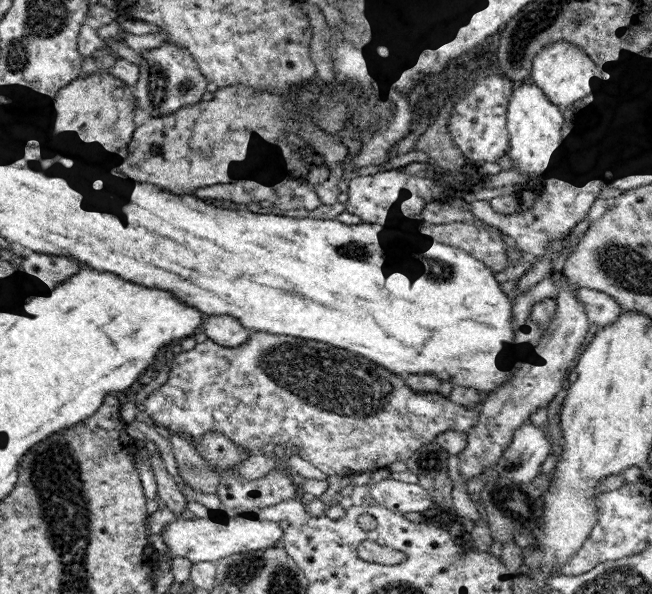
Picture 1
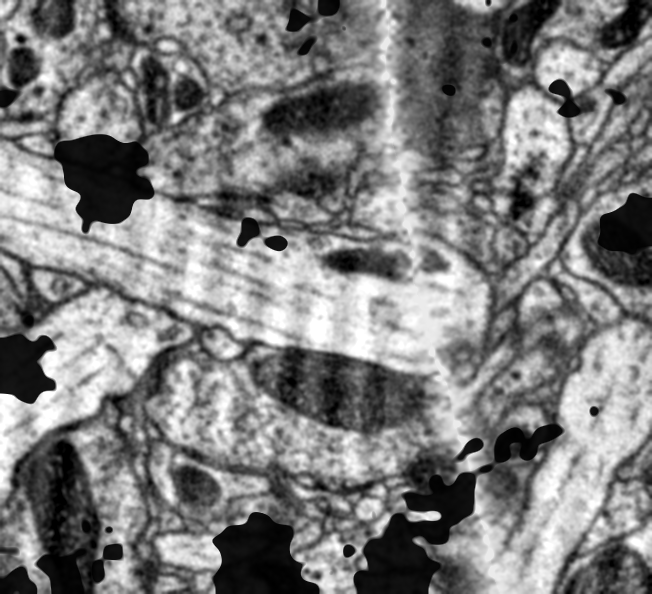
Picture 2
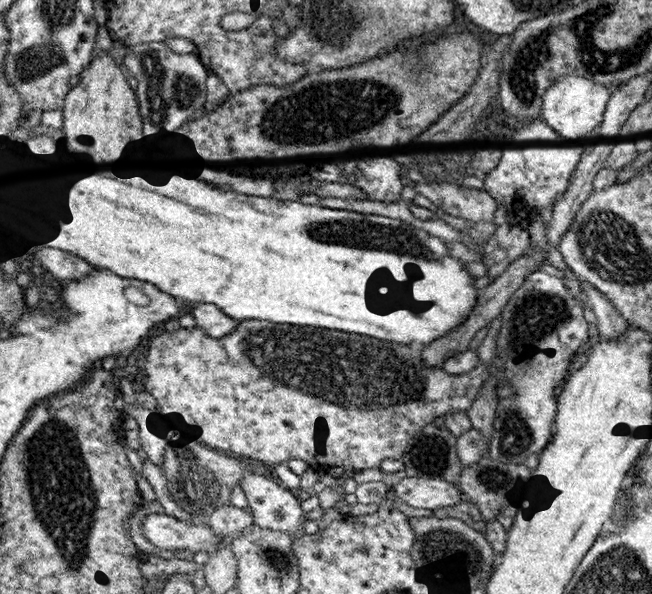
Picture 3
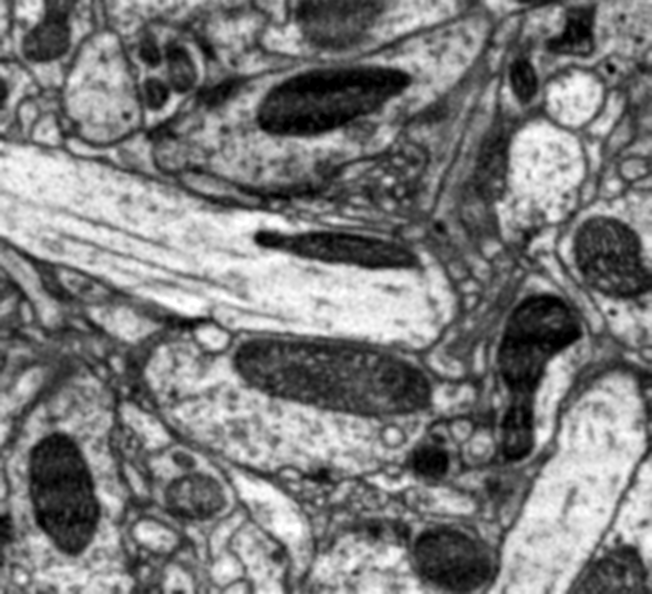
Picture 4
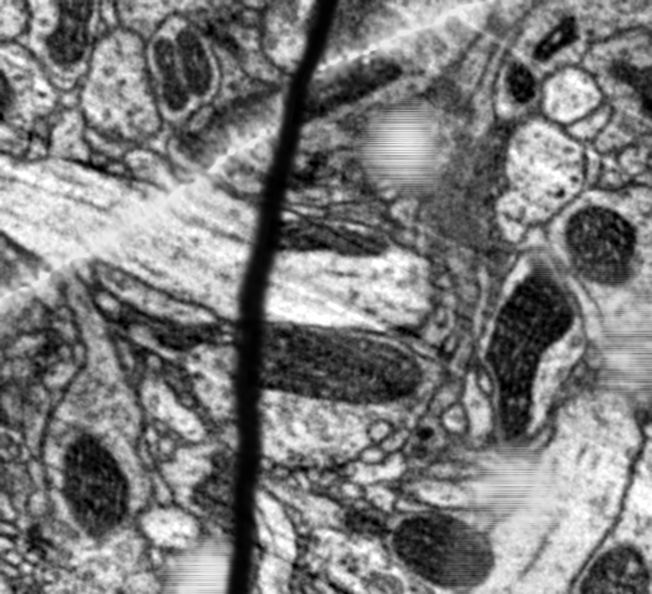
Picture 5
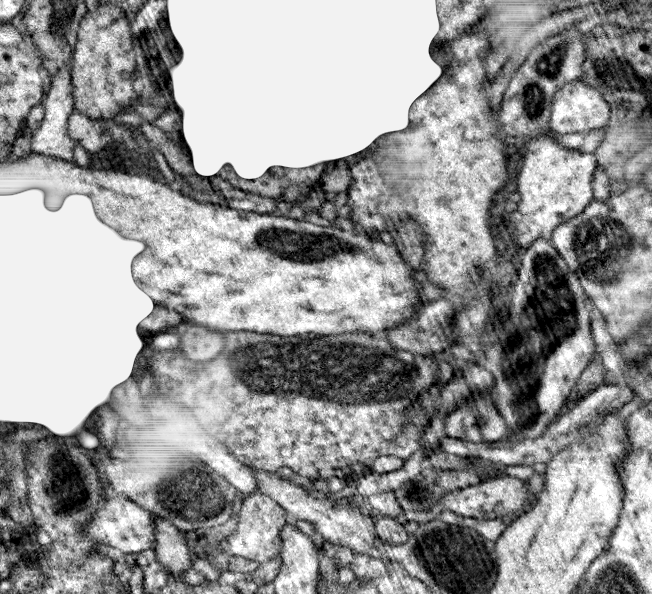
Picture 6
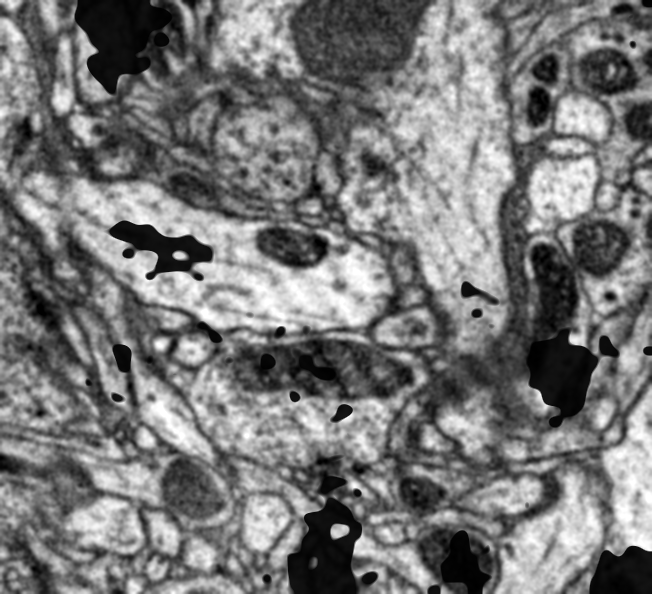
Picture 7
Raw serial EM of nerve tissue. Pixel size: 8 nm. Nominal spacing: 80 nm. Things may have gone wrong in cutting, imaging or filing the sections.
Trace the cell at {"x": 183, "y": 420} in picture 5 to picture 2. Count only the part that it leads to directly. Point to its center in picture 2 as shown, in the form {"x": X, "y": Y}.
{"x": 161, "y": 452}

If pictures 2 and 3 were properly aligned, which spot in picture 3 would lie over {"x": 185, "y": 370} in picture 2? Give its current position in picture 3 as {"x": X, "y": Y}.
{"x": 181, "y": 346}

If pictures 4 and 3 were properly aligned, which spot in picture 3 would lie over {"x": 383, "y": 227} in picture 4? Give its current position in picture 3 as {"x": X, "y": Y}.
{"x": 381, "y": 210}

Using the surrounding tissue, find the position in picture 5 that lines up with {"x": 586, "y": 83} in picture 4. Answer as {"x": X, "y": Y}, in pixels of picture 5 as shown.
{"x": 580, "y": 75}

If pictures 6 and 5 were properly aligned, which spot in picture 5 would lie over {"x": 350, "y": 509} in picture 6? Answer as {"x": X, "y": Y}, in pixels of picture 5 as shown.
{"x": 330, "y": 499}

